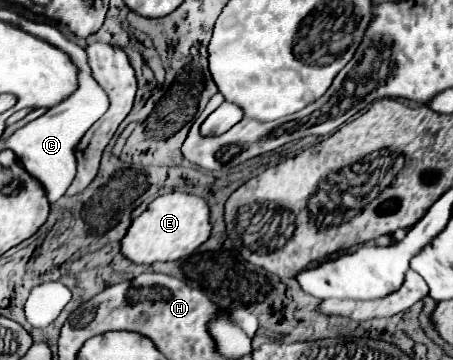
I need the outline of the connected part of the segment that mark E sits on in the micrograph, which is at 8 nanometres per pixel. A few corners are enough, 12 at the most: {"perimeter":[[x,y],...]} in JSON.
{"perimeter":[[170,192],[134,218],[136,264],[190,256],[212,232],[202,196]]}

